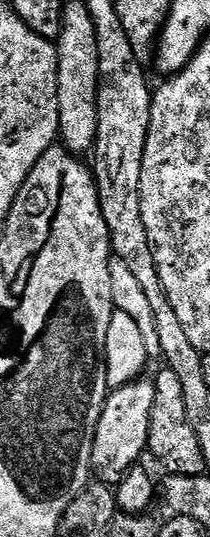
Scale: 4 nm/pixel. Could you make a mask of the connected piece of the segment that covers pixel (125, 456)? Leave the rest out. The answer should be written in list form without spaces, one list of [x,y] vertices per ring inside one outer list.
[[[138,377],[132,383],[122,387],[112,388],[97,415],[97,424],[92,424],[93,444],[88,444],[89,463],[98,480],[110,485],[116,484],[129,471],[129,468],[138,462],[142,454],[146,454],[149,445],[149,413],[151,401],[155,395],[153,379]]]

